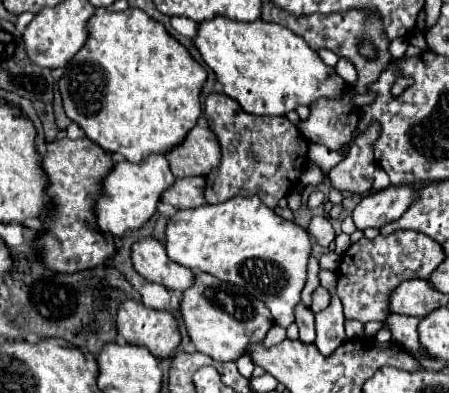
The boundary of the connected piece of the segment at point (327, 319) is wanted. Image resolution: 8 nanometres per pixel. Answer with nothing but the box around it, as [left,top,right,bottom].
[315,289,347,357]

